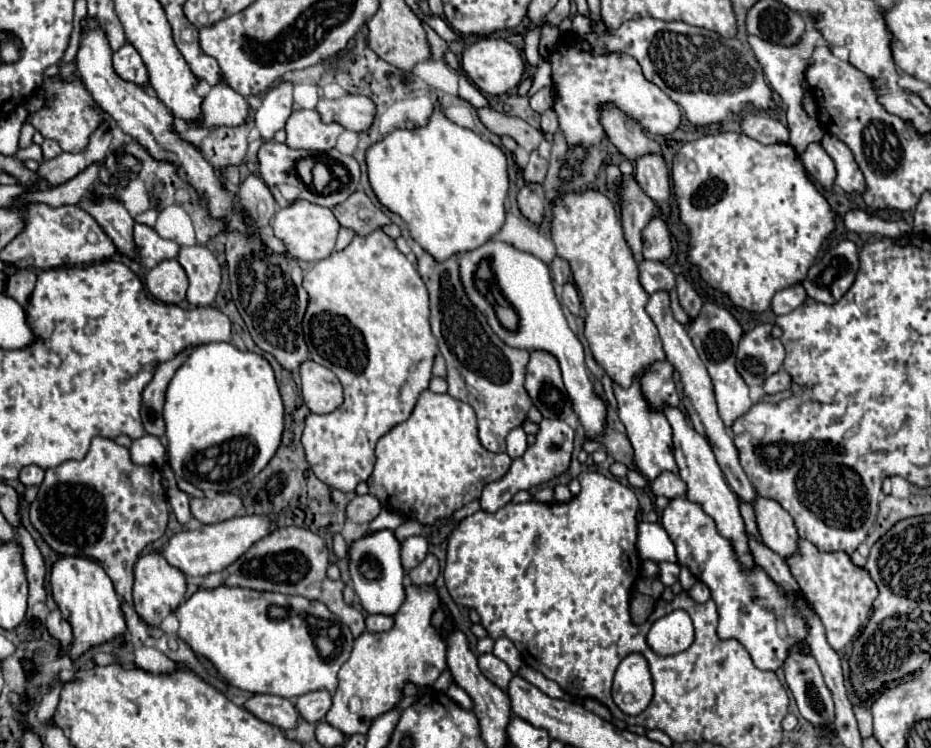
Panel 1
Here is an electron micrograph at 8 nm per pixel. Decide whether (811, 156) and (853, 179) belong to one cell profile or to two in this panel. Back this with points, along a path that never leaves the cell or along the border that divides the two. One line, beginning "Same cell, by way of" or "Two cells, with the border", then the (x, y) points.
Two cells, with the border (821, 142), (822, 147), (832, 158), (836, 167), (835, 188)

